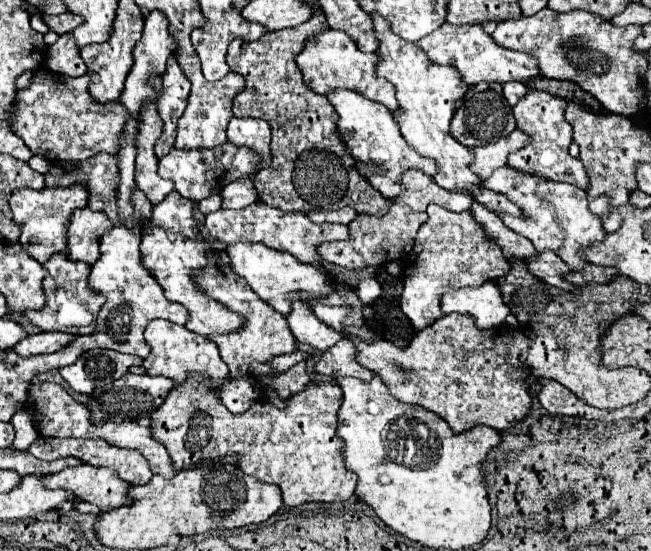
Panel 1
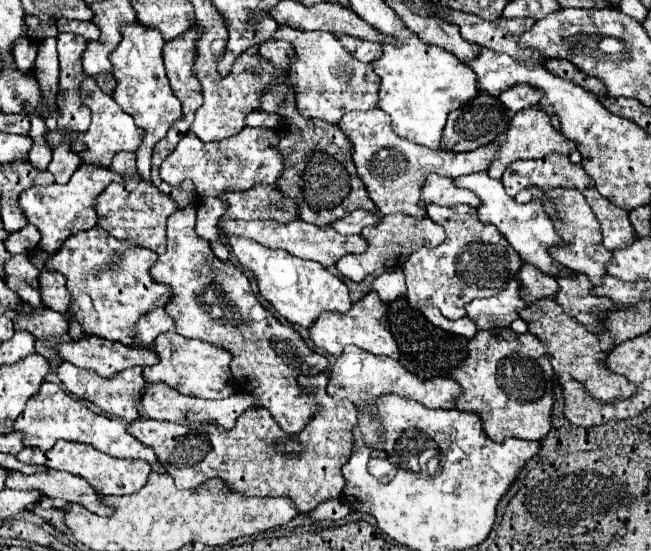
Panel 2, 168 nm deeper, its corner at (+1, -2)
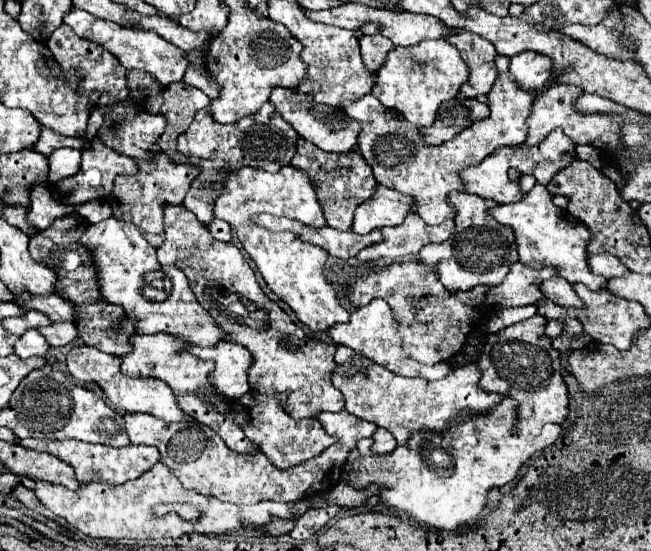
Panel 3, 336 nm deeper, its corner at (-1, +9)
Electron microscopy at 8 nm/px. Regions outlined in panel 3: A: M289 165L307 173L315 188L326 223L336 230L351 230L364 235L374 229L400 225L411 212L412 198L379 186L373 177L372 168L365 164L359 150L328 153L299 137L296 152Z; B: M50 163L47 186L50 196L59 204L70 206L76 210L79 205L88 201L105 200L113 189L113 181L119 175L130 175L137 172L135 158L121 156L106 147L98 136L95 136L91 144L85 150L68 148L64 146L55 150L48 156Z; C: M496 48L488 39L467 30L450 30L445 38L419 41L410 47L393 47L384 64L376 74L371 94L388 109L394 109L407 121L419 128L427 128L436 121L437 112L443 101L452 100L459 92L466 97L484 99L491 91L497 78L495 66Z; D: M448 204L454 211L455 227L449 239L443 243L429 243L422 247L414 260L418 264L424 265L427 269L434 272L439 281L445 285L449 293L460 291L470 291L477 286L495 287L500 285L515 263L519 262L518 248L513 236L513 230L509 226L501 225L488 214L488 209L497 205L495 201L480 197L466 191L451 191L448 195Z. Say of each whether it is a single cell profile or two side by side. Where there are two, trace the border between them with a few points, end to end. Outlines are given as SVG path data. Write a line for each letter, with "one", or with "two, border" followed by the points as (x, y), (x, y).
A: two, border (379, 186), (353, 210), (351, 229)
B: two, border (82, 150), (80, 153), (80, 166), (76, 172), (47, 184)
C: two, border (445, 37), (457, 48), (469, 70), (467, 81), (462, 86), (461, 91)
D: one

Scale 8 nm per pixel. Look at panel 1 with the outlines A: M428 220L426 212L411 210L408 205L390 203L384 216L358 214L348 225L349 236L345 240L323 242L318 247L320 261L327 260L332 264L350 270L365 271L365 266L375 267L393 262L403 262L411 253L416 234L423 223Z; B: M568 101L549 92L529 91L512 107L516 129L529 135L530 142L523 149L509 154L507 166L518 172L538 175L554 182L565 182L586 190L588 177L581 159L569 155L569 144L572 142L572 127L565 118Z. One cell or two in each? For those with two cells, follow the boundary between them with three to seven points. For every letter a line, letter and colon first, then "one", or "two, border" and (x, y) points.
A: one
B: one

